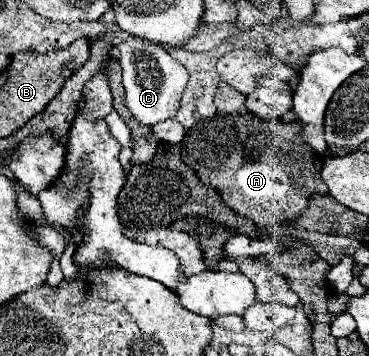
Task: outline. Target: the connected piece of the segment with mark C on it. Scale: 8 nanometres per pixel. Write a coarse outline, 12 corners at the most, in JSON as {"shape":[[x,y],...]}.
{"shape":[[145,40],[115,46],[143,126],[177,114],[189,72]]}

